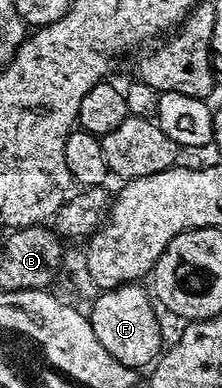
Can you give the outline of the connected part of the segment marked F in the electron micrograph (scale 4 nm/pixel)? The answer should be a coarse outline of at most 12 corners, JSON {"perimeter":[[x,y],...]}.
{"perimeter":[[120,286],[91,304],[93,334],[146,369],[164,347],[148,293]]}

